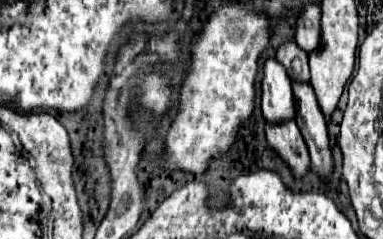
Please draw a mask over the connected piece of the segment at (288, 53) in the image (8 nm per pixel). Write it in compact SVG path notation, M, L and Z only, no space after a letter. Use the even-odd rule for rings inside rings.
M287 40L279 50L277 50L277 56L275 56L279 62L283 62L283 66L287 66L287 70L291 68L291 64L295 62L295 60L299 60L299 62L303 62L303 68L305 68L305 72L307 72L307 66L305 66L305 62L307 62L307 54L303 54L303 50L299 50L297 46L295 46L295 42L291 42L291 40Z

